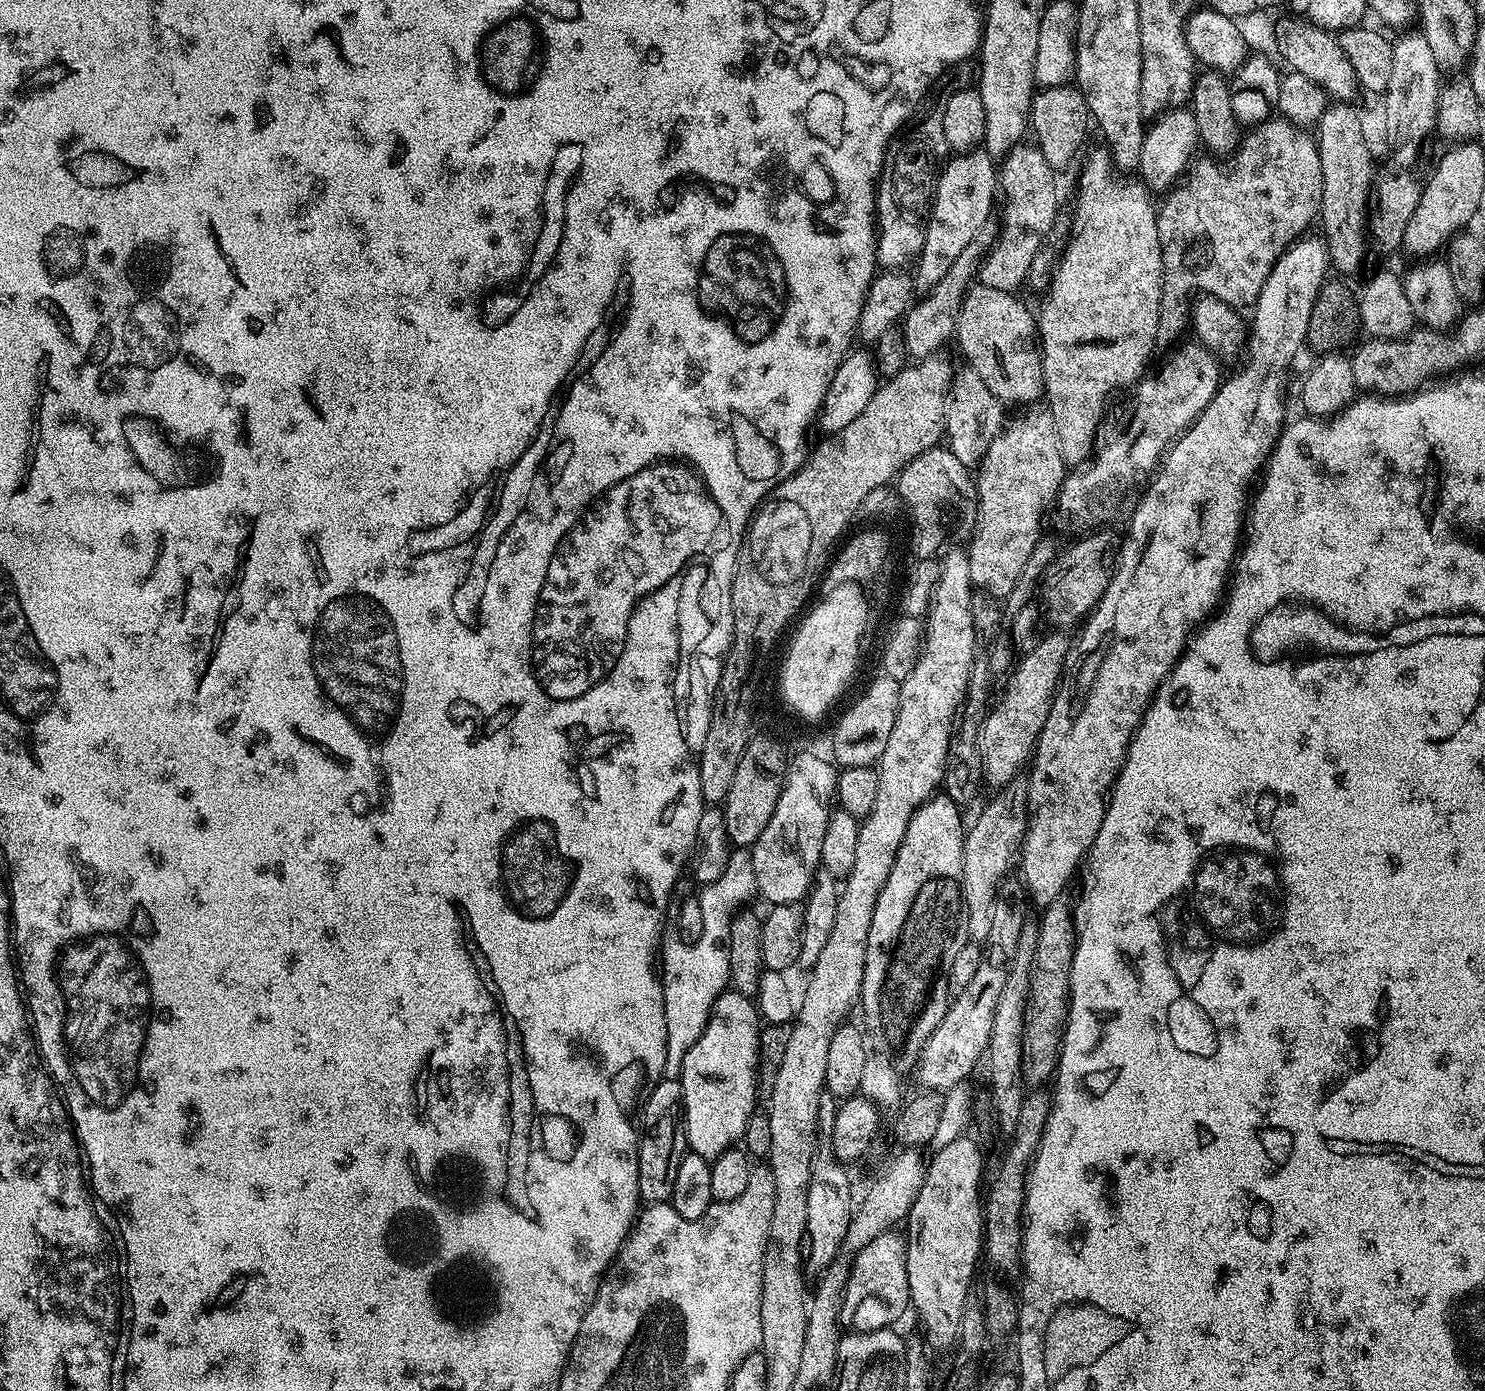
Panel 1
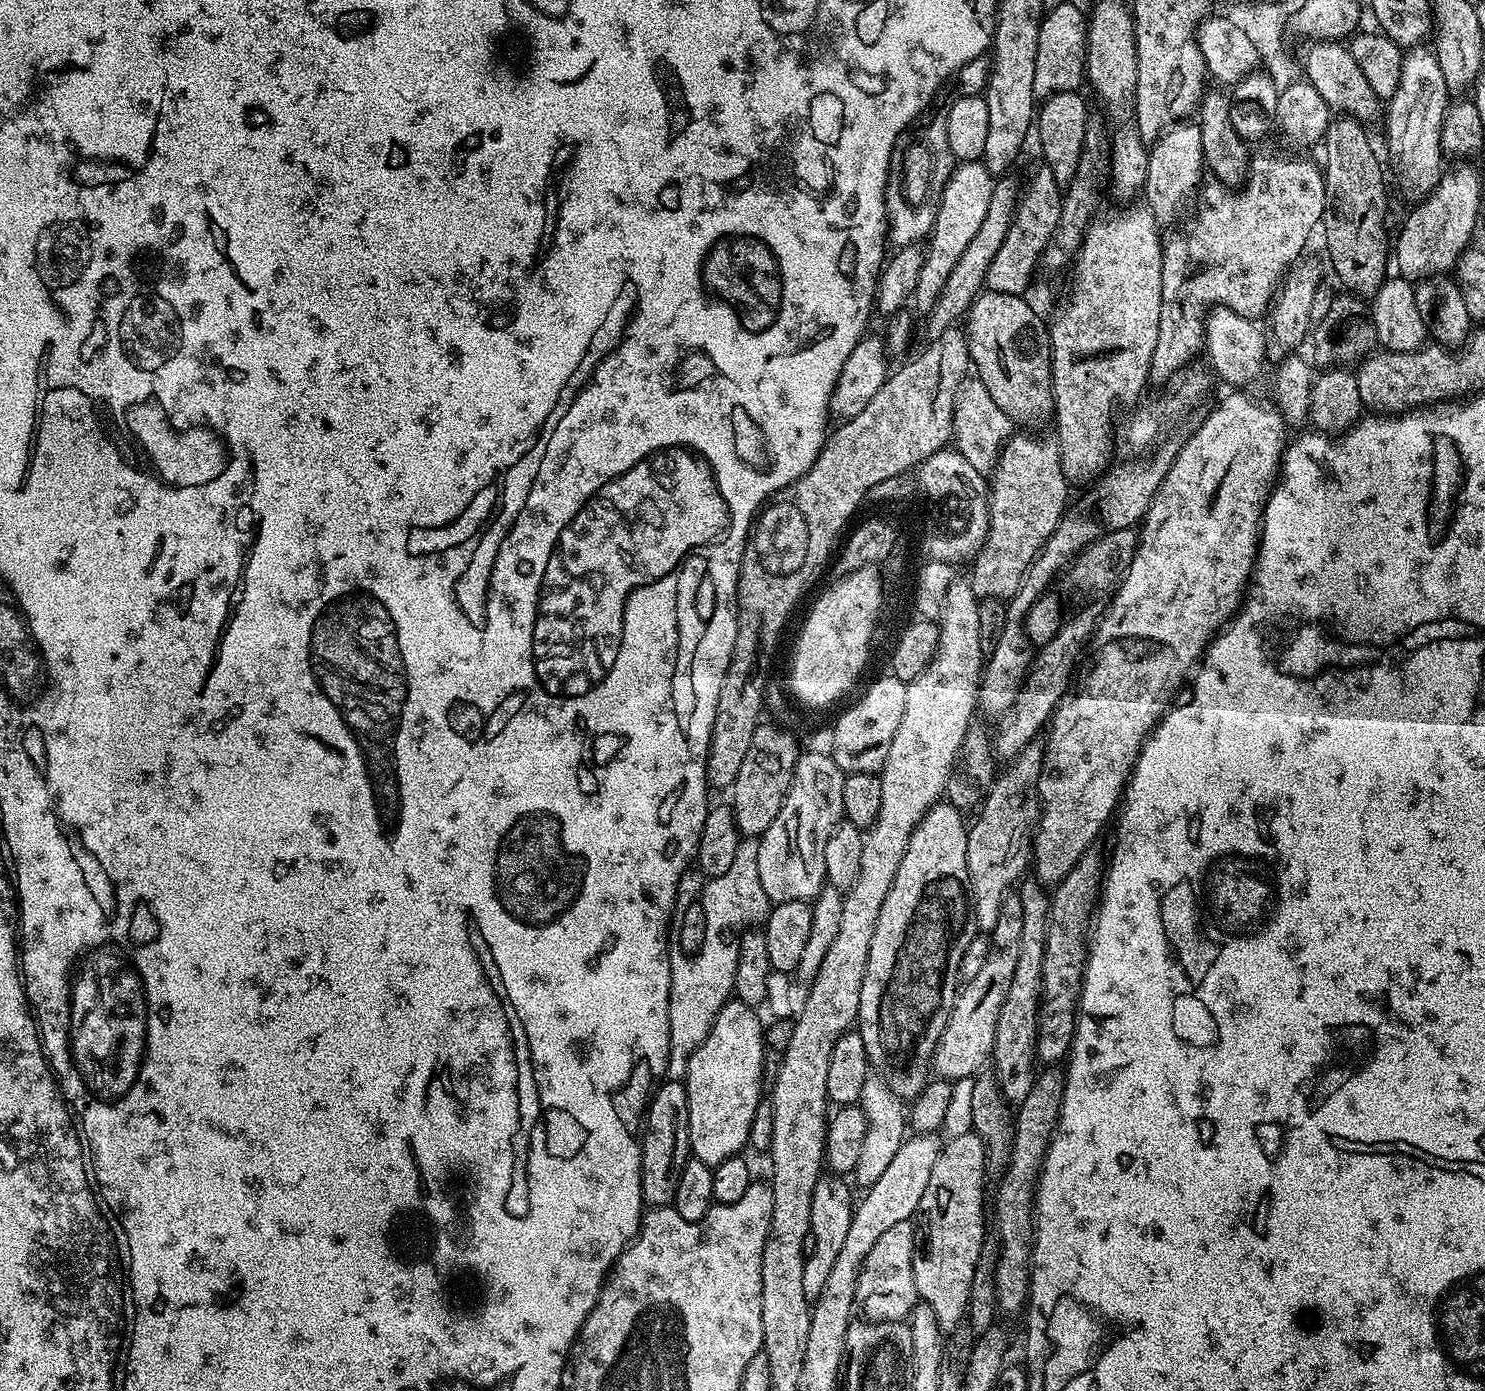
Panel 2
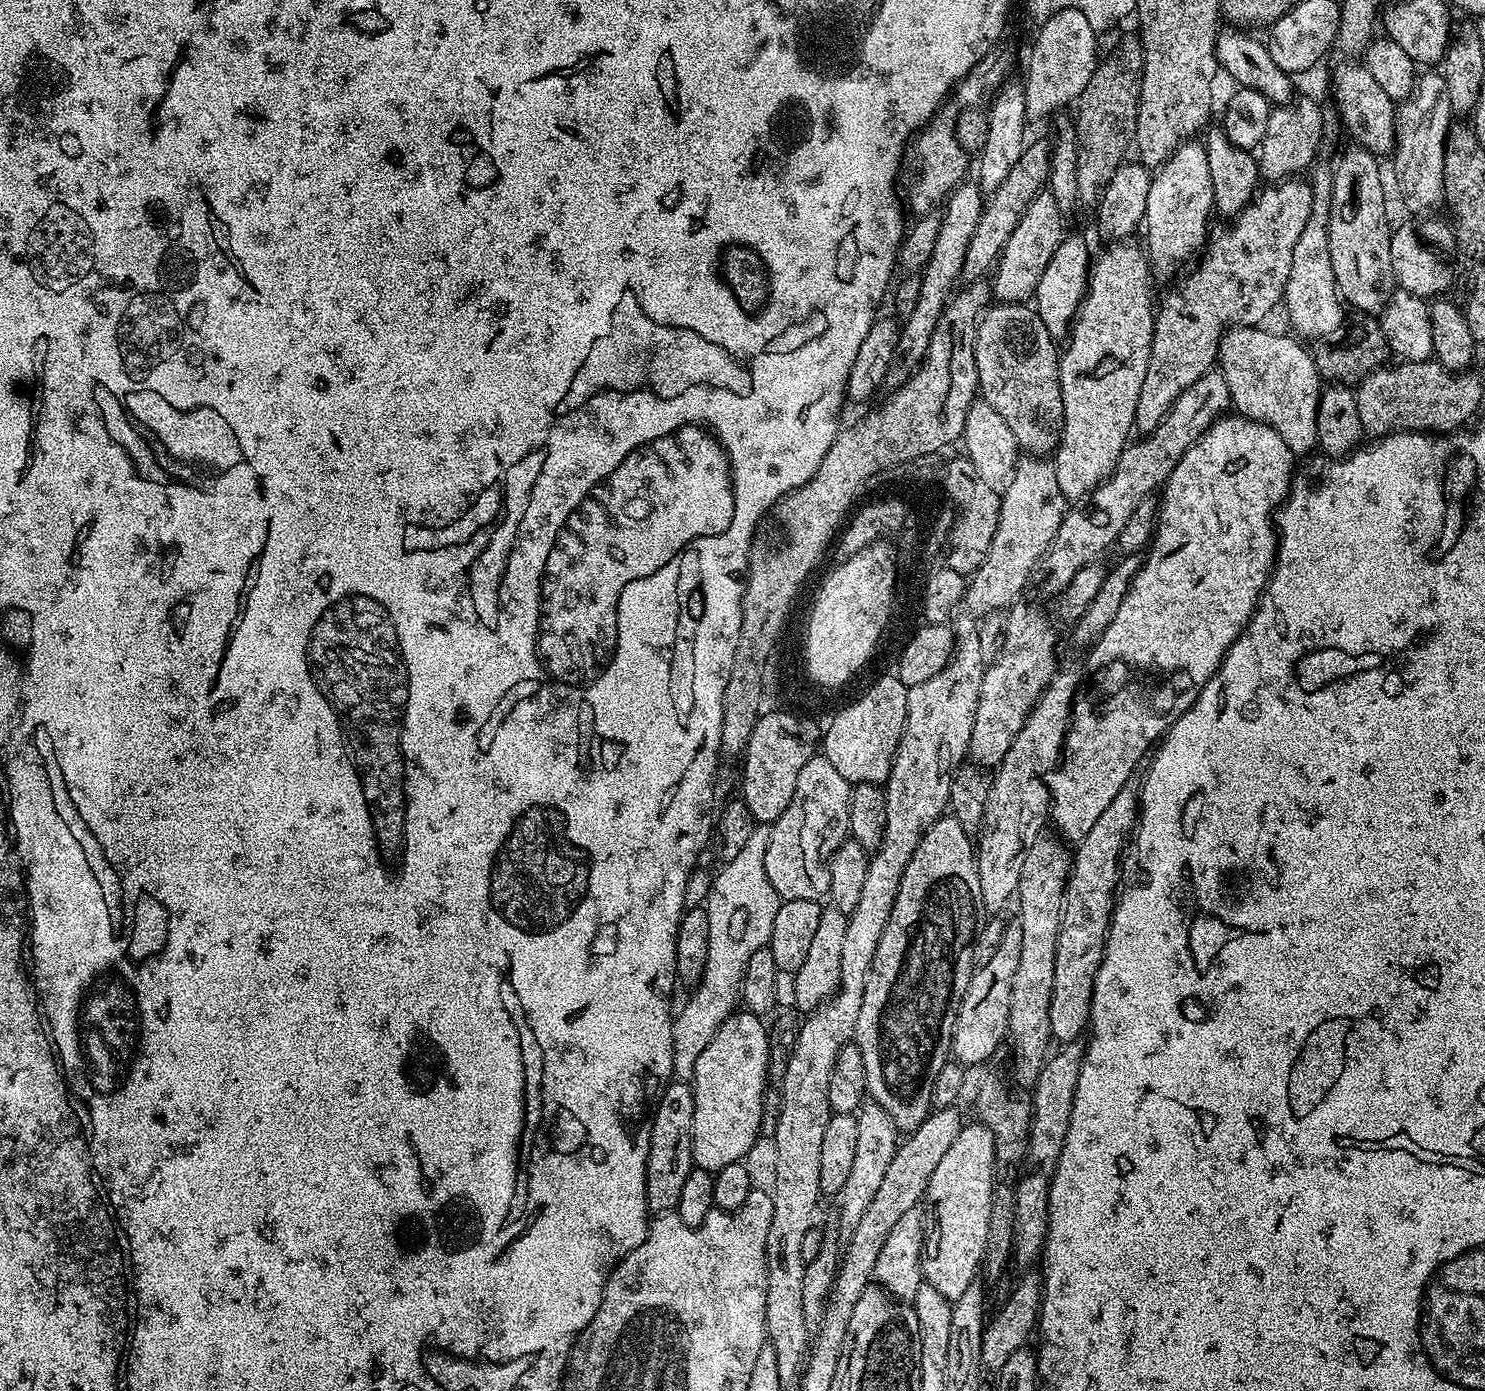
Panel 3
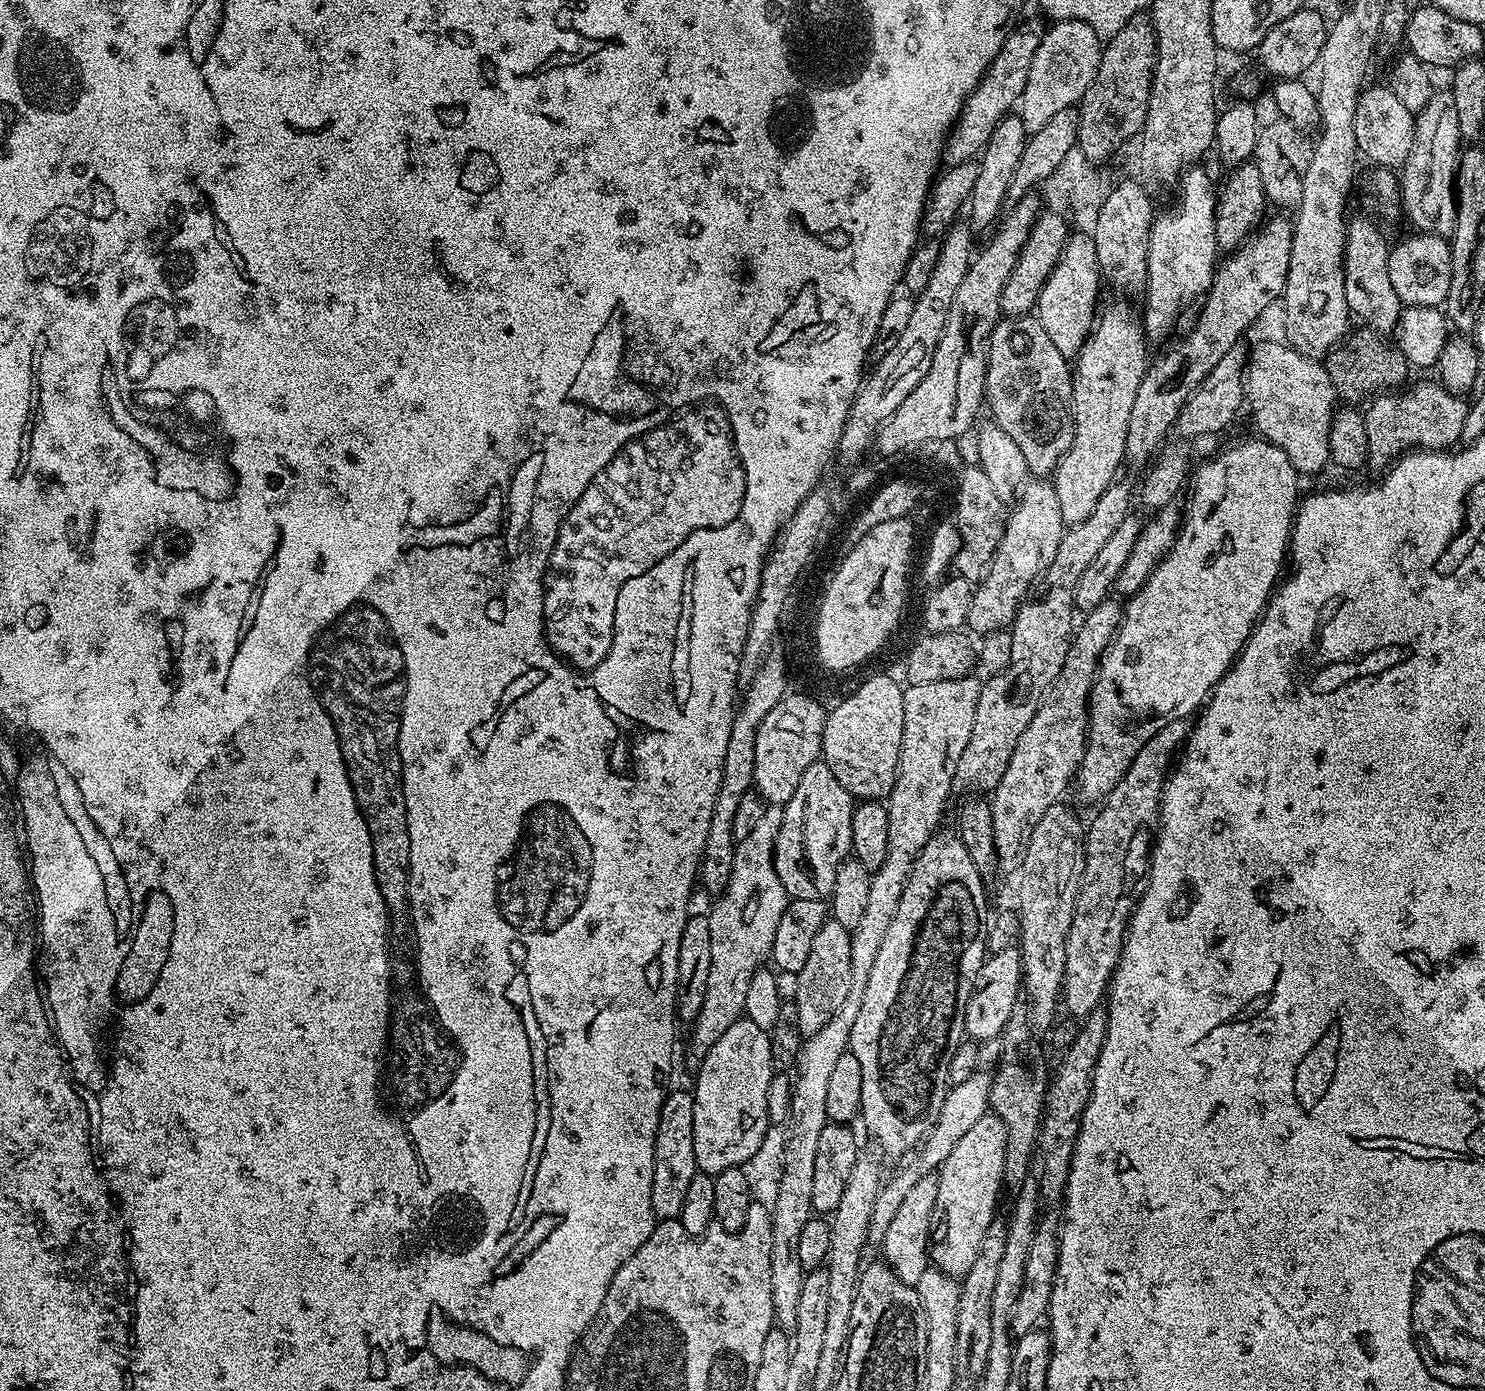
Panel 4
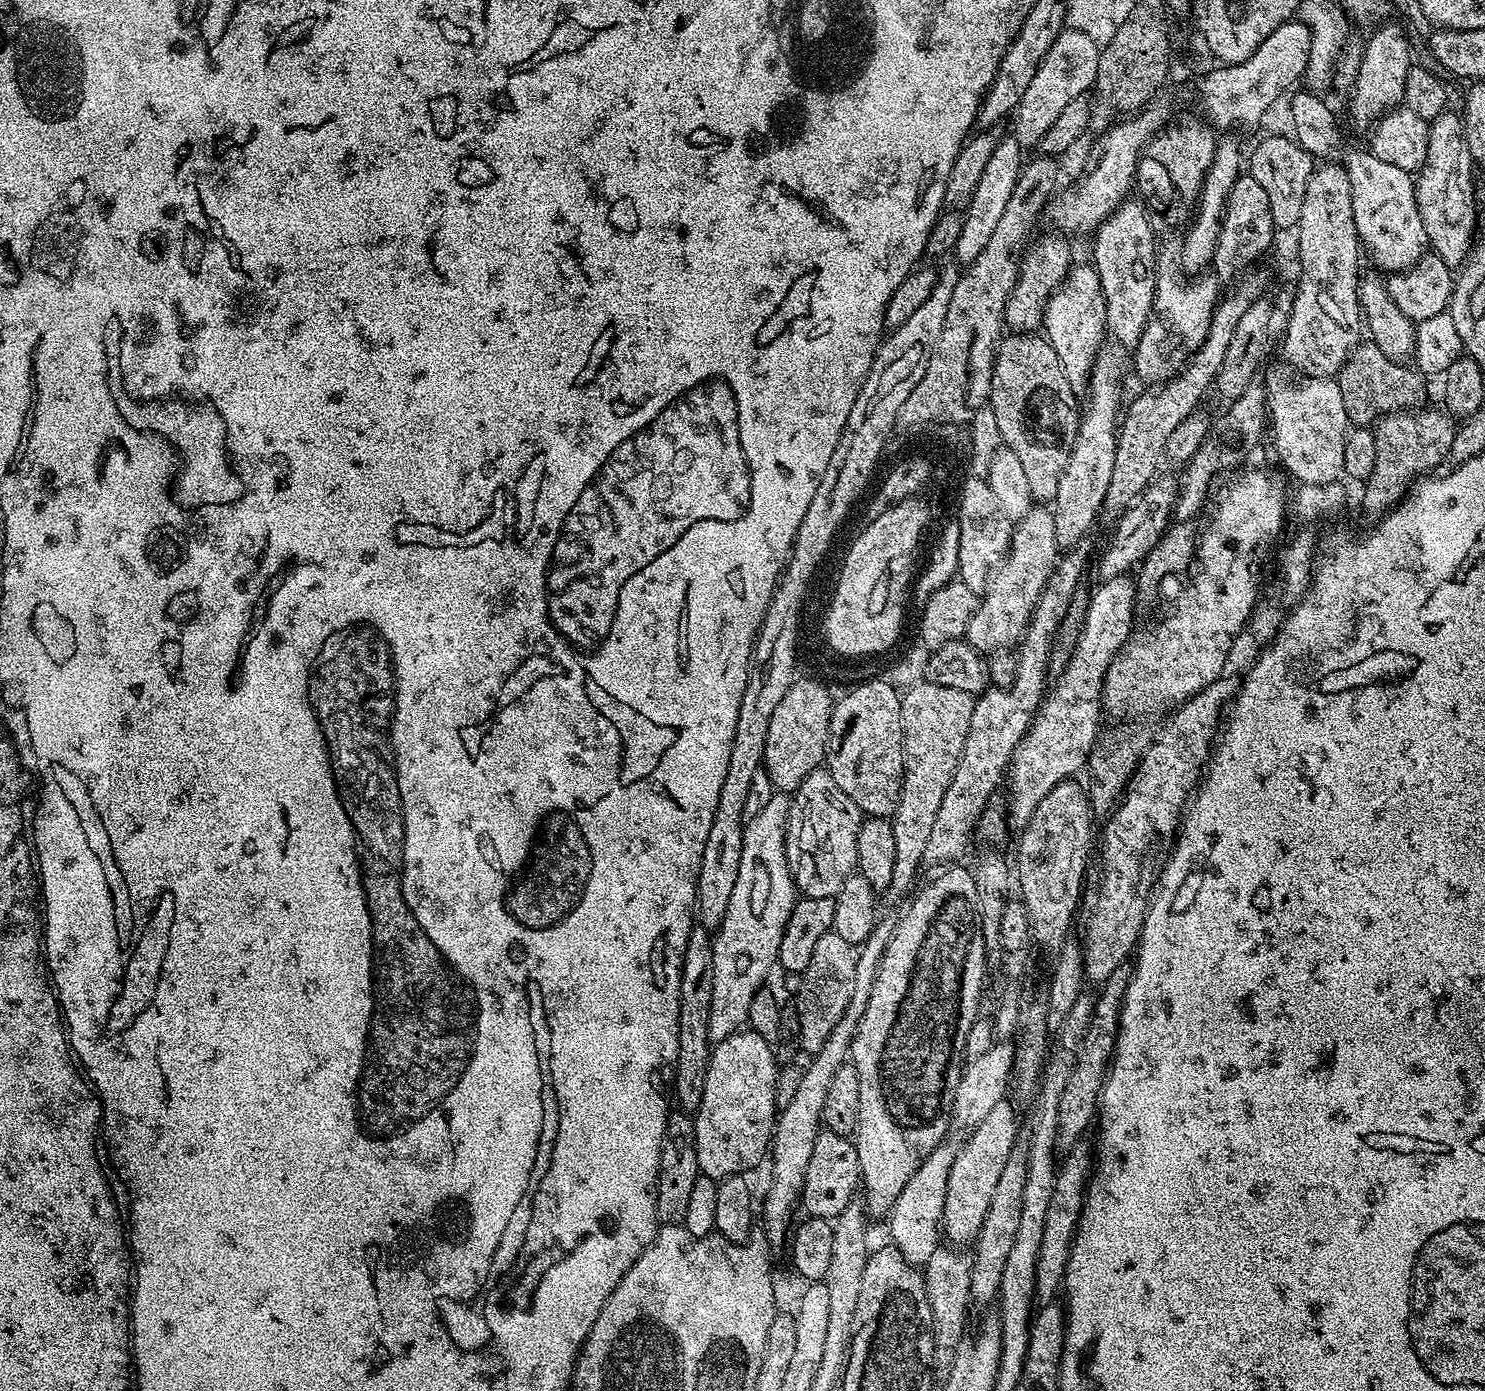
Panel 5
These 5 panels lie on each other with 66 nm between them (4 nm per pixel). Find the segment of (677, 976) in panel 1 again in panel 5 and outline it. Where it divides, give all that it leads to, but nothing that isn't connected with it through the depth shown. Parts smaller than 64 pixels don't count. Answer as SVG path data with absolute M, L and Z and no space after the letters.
M774 794L765 808L744 825L738 882L730 906L726 906L726 916L712 938L714 994L710 998L708 1039L713 1045L721 1044L748 1024L750 1004L756 992L765 987L768 971L778 964L782 934L786 934L786 922L790 922L792 907L798 899L788 863L789 807L787 795Z

